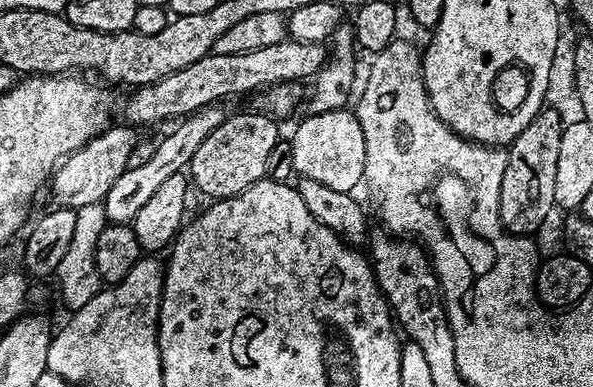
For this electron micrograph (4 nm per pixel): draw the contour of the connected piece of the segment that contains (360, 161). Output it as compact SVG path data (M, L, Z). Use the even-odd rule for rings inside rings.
M348 109L312 113L307 117L309 119L302 120L292 135L292 167L297 176L322 181L322 185L330 185L330 189L355 192L355 187L365 182L366 169L366 137L358 117Z

